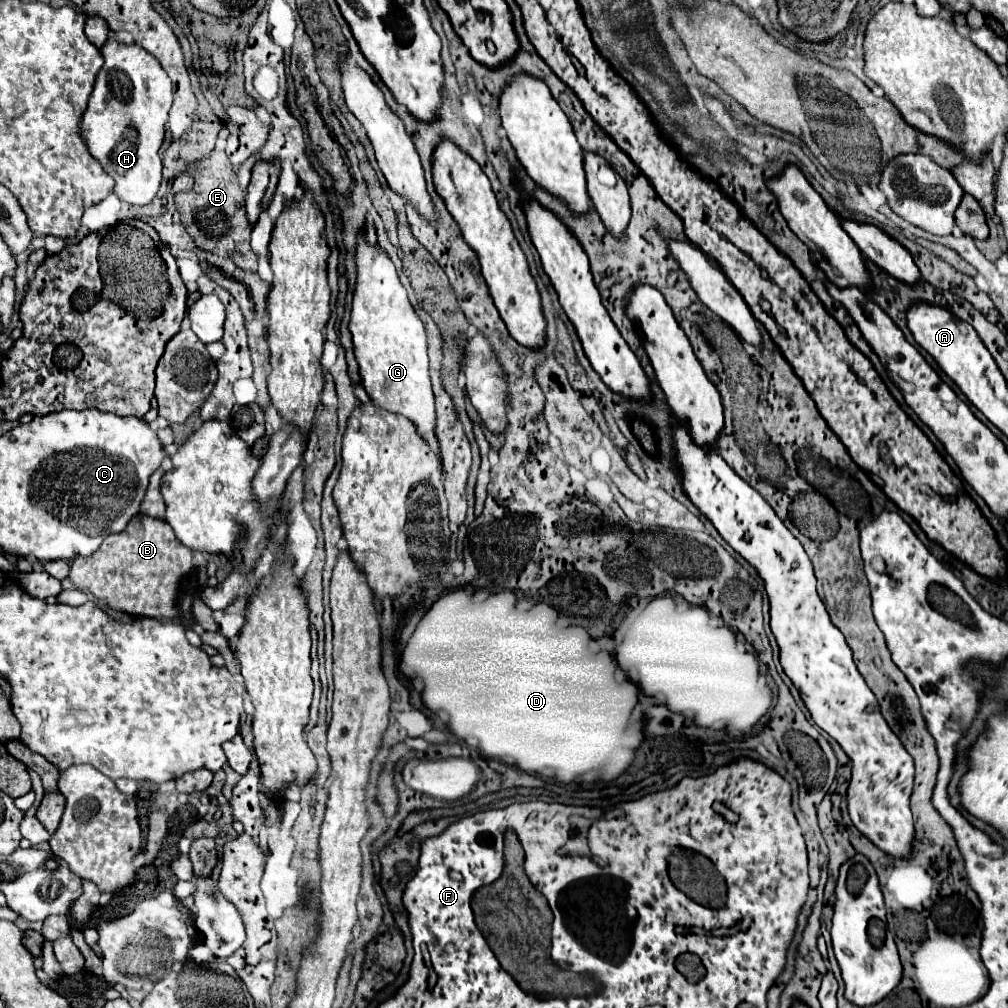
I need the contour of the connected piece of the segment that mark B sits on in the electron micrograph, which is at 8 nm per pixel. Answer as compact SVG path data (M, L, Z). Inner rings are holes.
M136 515L128 523L128 529L106 537L104 545L100 545L94 555L78 557L70 561L70 565L70 581L80 591L92 593L96 599L104 601L108 607L130 615L178 619L176 587L194 567L194 557L192 551L176 539L166 521Z

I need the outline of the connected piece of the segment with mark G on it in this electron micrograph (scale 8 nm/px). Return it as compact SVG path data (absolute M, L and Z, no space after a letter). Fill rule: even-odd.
M360 235L358 241L356 267L358 279L350 331L354 339L354 355L360 365L362 387L376 407L404 415L416 427L420 437L426 439L436 429L436 407L428 375L424 325L410 305L390 257L378 245L370 245L364 235Z

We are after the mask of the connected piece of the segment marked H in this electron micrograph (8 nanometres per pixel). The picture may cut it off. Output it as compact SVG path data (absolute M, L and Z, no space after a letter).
M108 39L100 53L104 65L80 119L80 135L90 155L114 179L114 195L132 205L148 205L162 179L160 147L172 107L172 83L162 65L136 43L124 45Z

